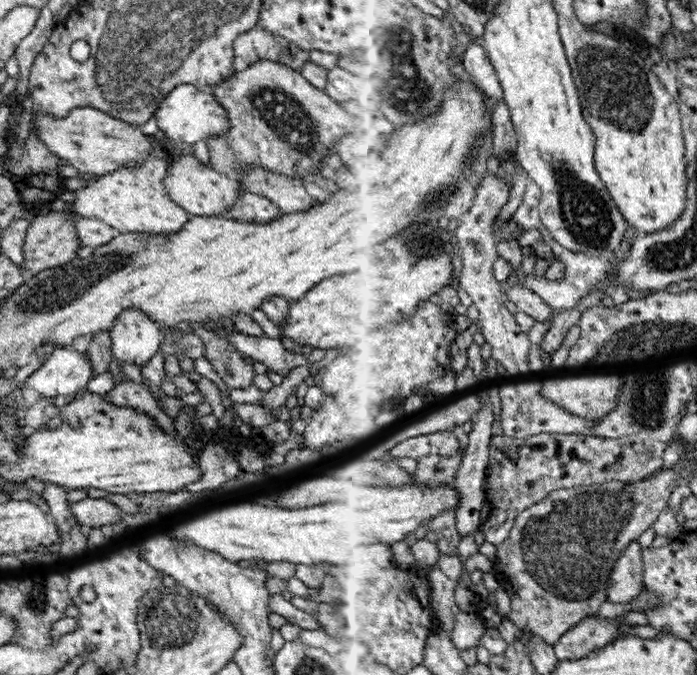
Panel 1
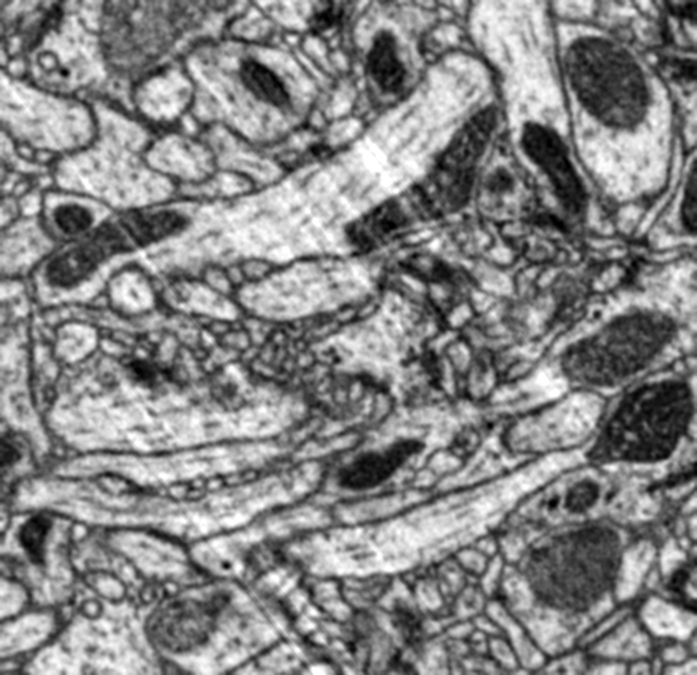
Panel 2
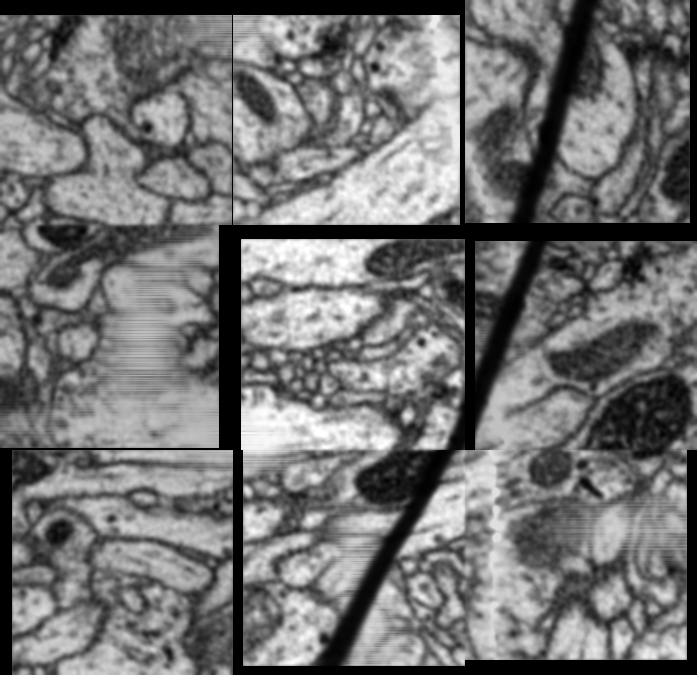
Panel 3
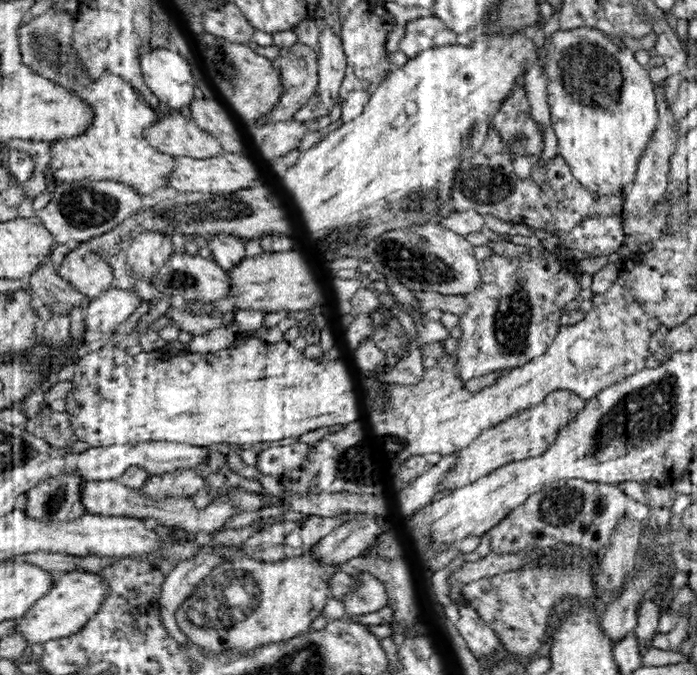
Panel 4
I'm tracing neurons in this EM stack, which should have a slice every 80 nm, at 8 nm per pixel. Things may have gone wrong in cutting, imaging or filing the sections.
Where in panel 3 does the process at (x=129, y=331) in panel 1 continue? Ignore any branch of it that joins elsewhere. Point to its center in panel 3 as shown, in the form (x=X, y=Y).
(x=121, y=284)

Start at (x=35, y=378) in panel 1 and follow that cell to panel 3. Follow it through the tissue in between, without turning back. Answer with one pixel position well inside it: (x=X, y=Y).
(x=76, y=342)

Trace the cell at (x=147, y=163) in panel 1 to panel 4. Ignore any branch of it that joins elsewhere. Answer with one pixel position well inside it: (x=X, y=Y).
(x=114, y=147)

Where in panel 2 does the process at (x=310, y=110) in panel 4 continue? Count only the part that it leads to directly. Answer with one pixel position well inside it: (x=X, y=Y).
(x=340, y=106)

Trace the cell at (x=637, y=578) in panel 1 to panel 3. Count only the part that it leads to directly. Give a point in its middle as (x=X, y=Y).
(x=610, y=532)

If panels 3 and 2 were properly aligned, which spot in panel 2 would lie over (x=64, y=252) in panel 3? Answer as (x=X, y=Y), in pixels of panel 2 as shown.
(x=71, y=243)

